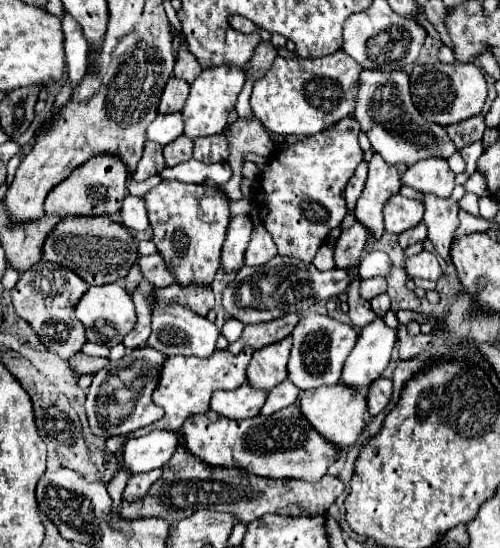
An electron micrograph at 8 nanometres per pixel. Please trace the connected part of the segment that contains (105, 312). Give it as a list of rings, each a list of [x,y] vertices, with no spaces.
[[[119,282],[103,284],[103,286],[89,286],[83,300],[79,300],[77,304],[77,318],[85,324],[87,340],[95,344],[103,344],[107,348],[121,344],[123,338],[135,328],[135,322],[137,322],[133,300],[123,288],[123,284]]]

